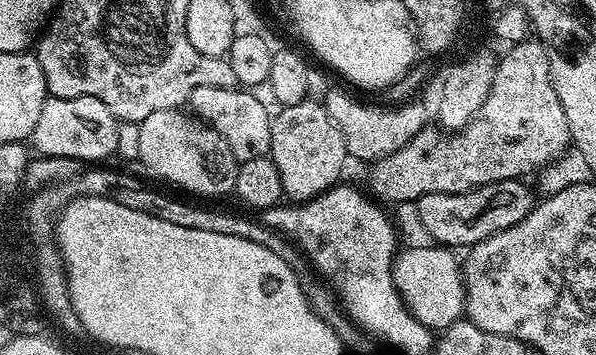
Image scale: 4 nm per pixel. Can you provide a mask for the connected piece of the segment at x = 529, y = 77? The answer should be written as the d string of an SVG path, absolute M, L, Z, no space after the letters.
M524 40L514 43L508 50L511 51L499 58L497 76L493 76L493 88L489 88L485 104L466 128L454 132L440 132L435 128L422 130L409 140L409 144L405 144L405 148L397 148L397 152L374 163L370 193L380 203L414 204L421 196L429 196L433 192L464 194L510 178L523 180L528 177L526 174L534 175L568 153L572 145L569 120L565 120L565 108L561 108L561 100L557 100L557 88L553 88L547 47L538 40Z

